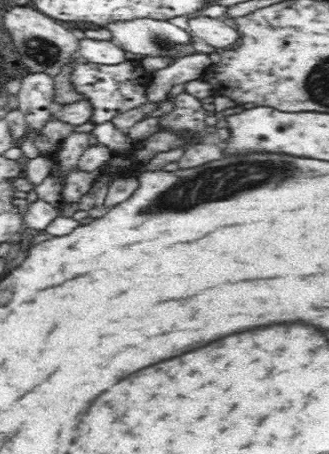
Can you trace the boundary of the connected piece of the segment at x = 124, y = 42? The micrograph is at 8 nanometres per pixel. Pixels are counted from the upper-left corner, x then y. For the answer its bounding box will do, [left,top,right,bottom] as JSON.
[102,17,193,65]

